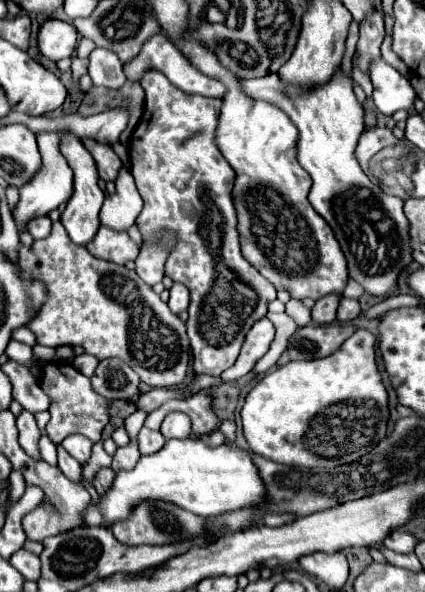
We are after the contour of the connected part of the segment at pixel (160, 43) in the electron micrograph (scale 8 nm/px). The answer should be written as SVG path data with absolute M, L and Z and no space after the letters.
M154 35L152 39L148 39L148 43L144 43L140 55L136 59L132 59L132 63L124 65L124 71L130 81L140 81L144 71L150 67L160 69L168 77L168 81L172 81L178 89L182 89L186 93L198 93L198 95L208 95L208 97L224 97L226 95L224 93L226 89L218 79L208 77L202 71L198 71L196 67L192 67L192 63L188 59L184 59L184 55L180 55L180 51L176 47L172 47L172 43L168 39L164 39L162 35Z

